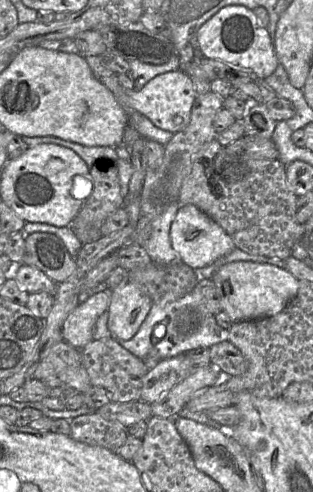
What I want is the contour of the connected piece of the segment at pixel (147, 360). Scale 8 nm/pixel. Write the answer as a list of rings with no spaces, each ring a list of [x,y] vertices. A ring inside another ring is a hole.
[[[196,287],[183,298],[172,302],[156,301],[140,327],[130,340],[118,341],[122,347],[142,359],[149,370],[160,361],[199,349],[210,348],[214,344],[229,339],[229,330],[221,328],[206,307],[205,299]]]

